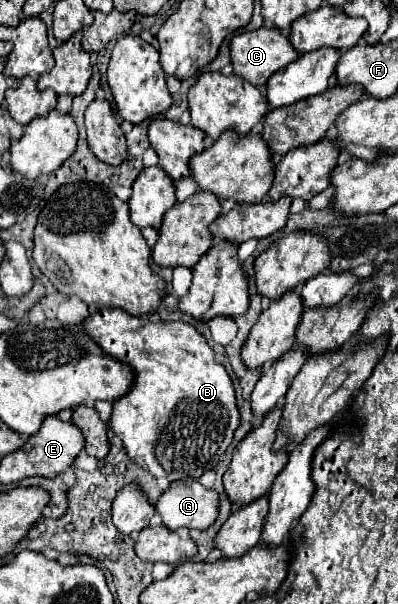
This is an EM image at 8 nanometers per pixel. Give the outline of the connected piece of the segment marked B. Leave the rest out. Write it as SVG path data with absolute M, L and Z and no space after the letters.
M122 309L94 311L84 321L84 329L108 355L130 363L136 373L130 393L112 405L114 411L110 419L110 429L124 441L128 457L142 461L154 477L166 477L170 483L178 479L198 479L204 471L214 469L240 425L240 413L232 379L224 365L216 363L214 351L208 347L204 335L182 321L152 323L148 317L132 317Z

